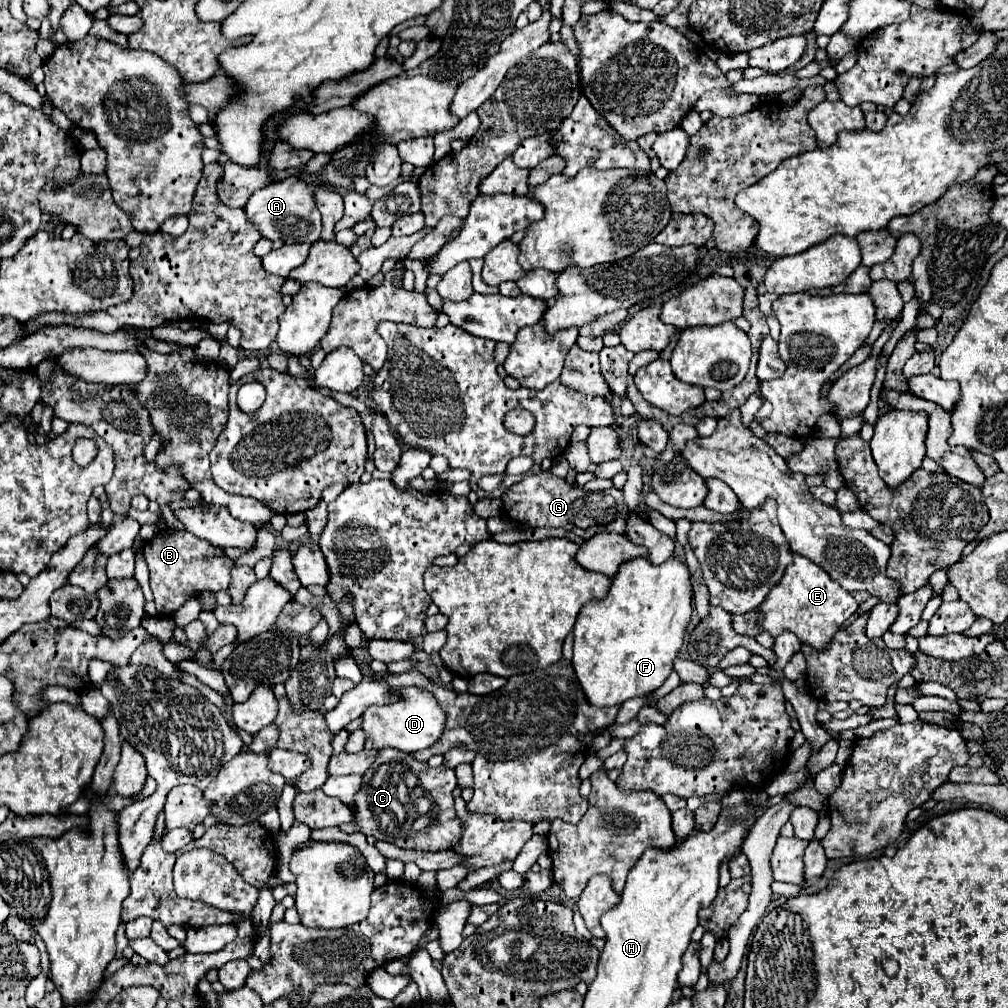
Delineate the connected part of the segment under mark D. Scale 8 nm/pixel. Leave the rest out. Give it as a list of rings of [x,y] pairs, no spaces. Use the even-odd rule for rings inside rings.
[[[403,686],[403,694],[399,694],[397,702],[385,706],[371,706],[363,714],[363,726],[367,734],[365,748],[397,748],[403,752],[417,752],[433,746],[445,728],[445,712],[437,706],[437,700],[429,690],[421,690],[417,686]]]

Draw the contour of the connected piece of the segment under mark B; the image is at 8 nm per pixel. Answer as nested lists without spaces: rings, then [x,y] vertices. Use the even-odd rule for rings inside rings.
[[[159,530],[153,540],[145,542],[143,554],[149,566],[149,582],[155,596],[155,606],[163,616],[175,614],[187,598],[197,596],[205,590],[227,590],[231,582],[231,568],[235,566],[235,562],[225,556],[221,548],[213,548],[209,542],[193,538],[193,534],[187,530]]]

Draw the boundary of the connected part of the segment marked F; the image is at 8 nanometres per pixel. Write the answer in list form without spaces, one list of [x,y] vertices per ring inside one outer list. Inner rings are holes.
[[[675,554],[673,558],[669,558],[669,562],[663,562],[661,566],[653,566],[647,558],[633,558],[629,562],[623,562],[619,566],[619,572],[613,576],[613,582],[611,582],[611,590],[607,594],[607,598],[603,602],[593,602],[593,604],[587,604],[577,622],[575,622],[575,628],[573,628],[573,634],[575,634],[575,644],[573,644],[573,668],[575,668],[575,674],[587,694],[587,700],[593,704],[593,706],[615,706],[615,704],[623,704],[625,700],[629,698],[637,698],[637,696],[645,696],[653,690],[657,690],[669,676],[669,672],[673,670],[673,660],[677,658],[679,654],[679,648],[683,646],[683,640],[685,640],[685,630],[691,622],[691,614],[693,614],[693,596],[695,596],[695,590],[693,590],[693,574],[689,570],[687,564],[683,564]]]

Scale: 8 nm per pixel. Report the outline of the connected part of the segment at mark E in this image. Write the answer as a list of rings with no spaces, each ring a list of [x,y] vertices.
[[[793,554],[793,564],[787,566],[781,582],[769,592],[767,600],[759,608],[763,612],[761,626],[771,636],[779,636],[789,630],[797,634],[801,642],[823,650],[829,646],[839,626],[855,614],[859,602],[847,590],[841,590],[841,586],[837,586],[837,582],[833,582],[823,568],[807,562],[807,558],[799,554]]]

